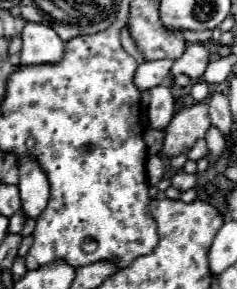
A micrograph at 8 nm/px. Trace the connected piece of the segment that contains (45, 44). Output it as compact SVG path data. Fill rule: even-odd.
M27 22L27 26L21 32L21 38L23 38L21 66L57 64L65 54L65 42L51 26Z

